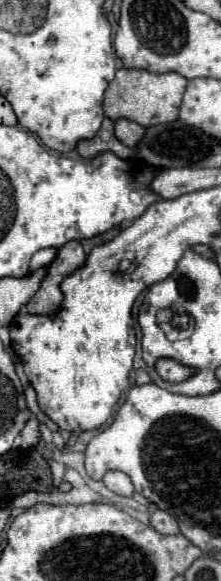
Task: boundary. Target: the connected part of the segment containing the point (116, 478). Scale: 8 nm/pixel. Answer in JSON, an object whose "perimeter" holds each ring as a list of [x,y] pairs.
{"perimeter":[[[109,471],[105,477],[103,477],[103,483],[107,489],[115,491],[117,495],[133,495],[133,485],[131,485],[131,479],[121,473],[121,471]]]}

